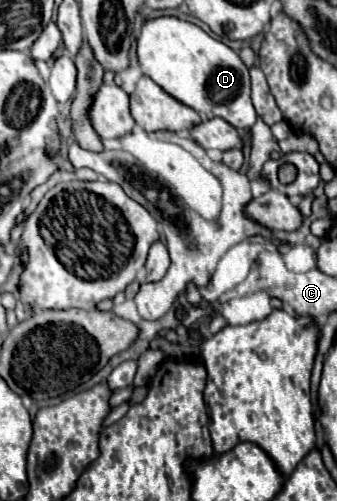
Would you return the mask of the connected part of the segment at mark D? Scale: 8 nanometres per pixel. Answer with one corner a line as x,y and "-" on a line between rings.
160,17
154,21
146,21
138,37
138,61
144,75
148,75
154,83
158,83
174,99
192,107
204,119
222,117
236,129
250,129
256,123
256,111
250,101
248,67
240,61
236,51
226,47
222,41
210,37
208,33
204,33
198,25
176,17

